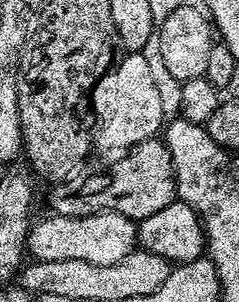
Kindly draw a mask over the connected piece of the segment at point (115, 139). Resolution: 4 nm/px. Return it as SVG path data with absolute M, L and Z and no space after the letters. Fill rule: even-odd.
M130 52L122 57L97 79L93 88L96 151L98 148L101 152L120 154L134 148L139 142L156 137L167 120L145 53Z

